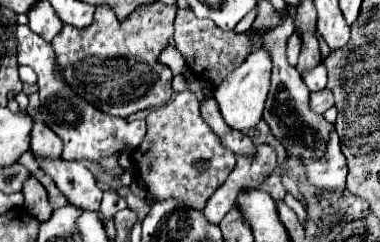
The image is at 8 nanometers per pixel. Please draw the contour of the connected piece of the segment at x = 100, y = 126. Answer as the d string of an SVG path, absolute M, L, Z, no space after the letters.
M19 25L17 27L17 61L19 65L29 65L35 73L37 73L37 87L39 87L39 97L41 97L41 119L45 121L47 127L51 127L63 141L63 159L93 159L99 161L101 157L107 157L111 153L119 153L123 149L125 143L129 143L131 147L139 147L139 143L145 137L145 121L125 121L121 117L111 117L101 113L99 109L95 109L91 103L87 103L85 99L77 97L67 83L63 83L63 79L59 79L59 71L55 67L55 53L51 49L51 45L43 39L39 39L39 35L35 35L27 25Z

